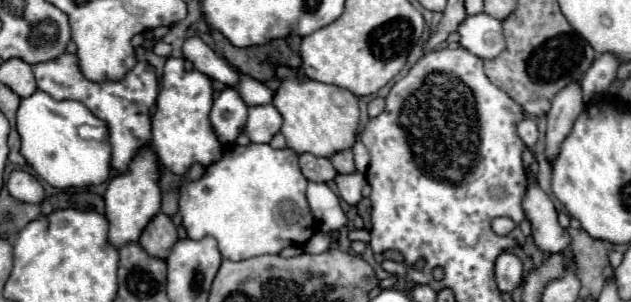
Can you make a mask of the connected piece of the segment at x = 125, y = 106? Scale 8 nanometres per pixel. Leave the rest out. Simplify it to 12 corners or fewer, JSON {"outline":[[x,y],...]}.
{"outline":[[74,53],[34,65],[38,89],[108,125],[120,173],[152,141],[158,77],[146,59],[94,83]]}

